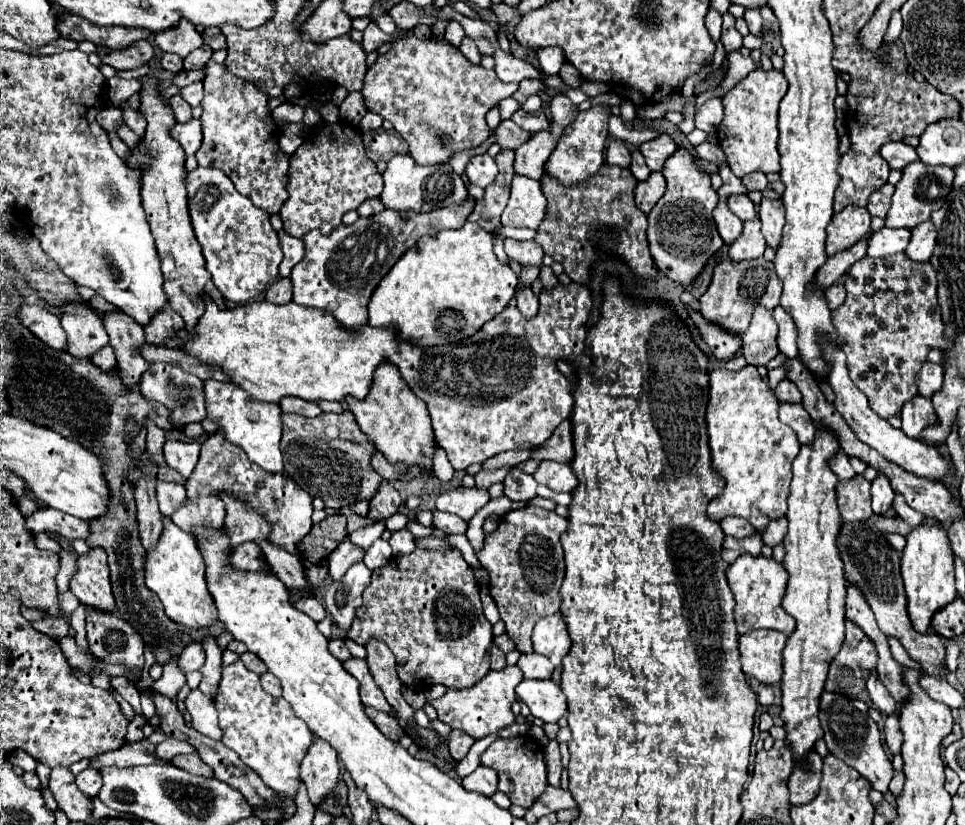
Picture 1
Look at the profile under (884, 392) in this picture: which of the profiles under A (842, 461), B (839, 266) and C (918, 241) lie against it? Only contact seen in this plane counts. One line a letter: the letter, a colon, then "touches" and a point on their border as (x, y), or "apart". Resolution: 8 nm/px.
A: apart
B: touches (851, 266)
C: touches (913, 259)

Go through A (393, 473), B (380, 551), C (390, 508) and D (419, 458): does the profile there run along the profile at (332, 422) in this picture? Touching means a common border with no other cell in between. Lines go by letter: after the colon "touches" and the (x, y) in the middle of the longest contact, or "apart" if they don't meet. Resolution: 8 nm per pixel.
A: touches (374, 469)
B: apart
C: touches (377, 490)
D: touches (362, 431)

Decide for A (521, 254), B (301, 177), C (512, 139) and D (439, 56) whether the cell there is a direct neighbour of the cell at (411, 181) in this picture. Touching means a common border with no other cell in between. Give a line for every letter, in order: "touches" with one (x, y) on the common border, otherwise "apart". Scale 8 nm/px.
A: apart
B: touches (382, 185)
C: apart
D: touches (424, 165)

